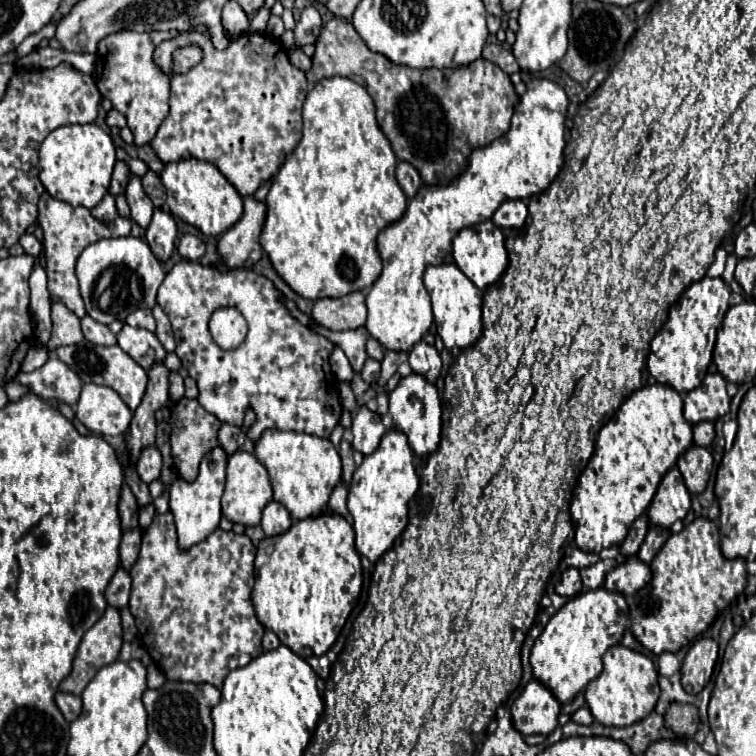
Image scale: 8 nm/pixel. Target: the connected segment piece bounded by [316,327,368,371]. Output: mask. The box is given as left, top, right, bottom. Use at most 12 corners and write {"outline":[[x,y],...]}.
{"outline":[[366,327],[316,331],[336,343],[354,371],[368,359]]}

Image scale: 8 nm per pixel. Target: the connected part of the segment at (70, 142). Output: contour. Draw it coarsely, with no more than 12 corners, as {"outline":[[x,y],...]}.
{"outline":[[64,125],[40,147],[40,181],[72,207],[108,193],[114,143]]}

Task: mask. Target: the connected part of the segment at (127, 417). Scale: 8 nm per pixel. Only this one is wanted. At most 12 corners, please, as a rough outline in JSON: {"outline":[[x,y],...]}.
{"outline":[[86,383],[76,417],[88,431],[122,435],[132,411],[114,389]]}

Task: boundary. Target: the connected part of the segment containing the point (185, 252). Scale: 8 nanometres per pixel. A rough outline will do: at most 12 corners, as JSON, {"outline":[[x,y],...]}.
{"outline":[[186,233],[178,241],[178,253],[196,261],[206,247],[196,235]]}

